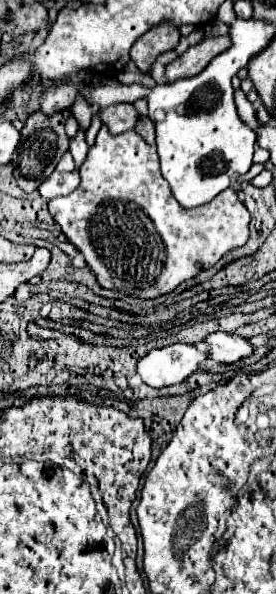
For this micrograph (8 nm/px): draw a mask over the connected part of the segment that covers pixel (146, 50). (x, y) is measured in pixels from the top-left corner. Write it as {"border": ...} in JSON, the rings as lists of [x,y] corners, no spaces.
{"border":[[[161,23],[159,27],[149,29],[141,39],[137,39],[137,43],[131,49],[131,59],[137,65],[137,69],[143,75],[149,75],[151,65],[155,63],[155,59],[177,47],[179,41],[179,29],[171,27],[169,23]]]}

